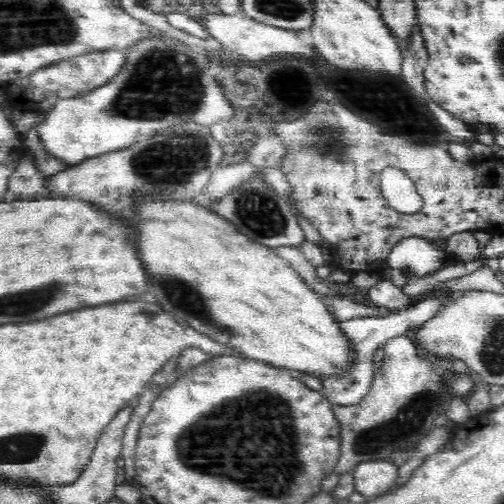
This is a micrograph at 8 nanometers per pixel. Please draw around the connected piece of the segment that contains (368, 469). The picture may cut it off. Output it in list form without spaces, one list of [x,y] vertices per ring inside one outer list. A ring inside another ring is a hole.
[[[388,458],[356,465],[351,472],[355,490],[368,499],[388,493],[398,480],[398,468]]]

